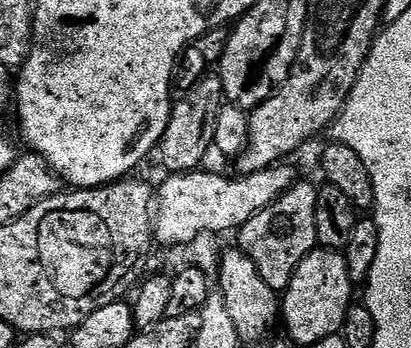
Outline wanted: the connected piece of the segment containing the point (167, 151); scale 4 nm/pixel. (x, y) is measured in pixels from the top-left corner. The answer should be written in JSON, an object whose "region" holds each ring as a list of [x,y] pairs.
{"region":[[[208,74],[195,81],[192,89],[184,97],[177,99],[172,106],[170,122],[166,134],[162,134],[158,157],[164,163],[165,173],[195,172],[201,167],[203,158],[215,142],[215,131],[218,127],[219,111],[226,103],[224,87],[219,75]]]}

